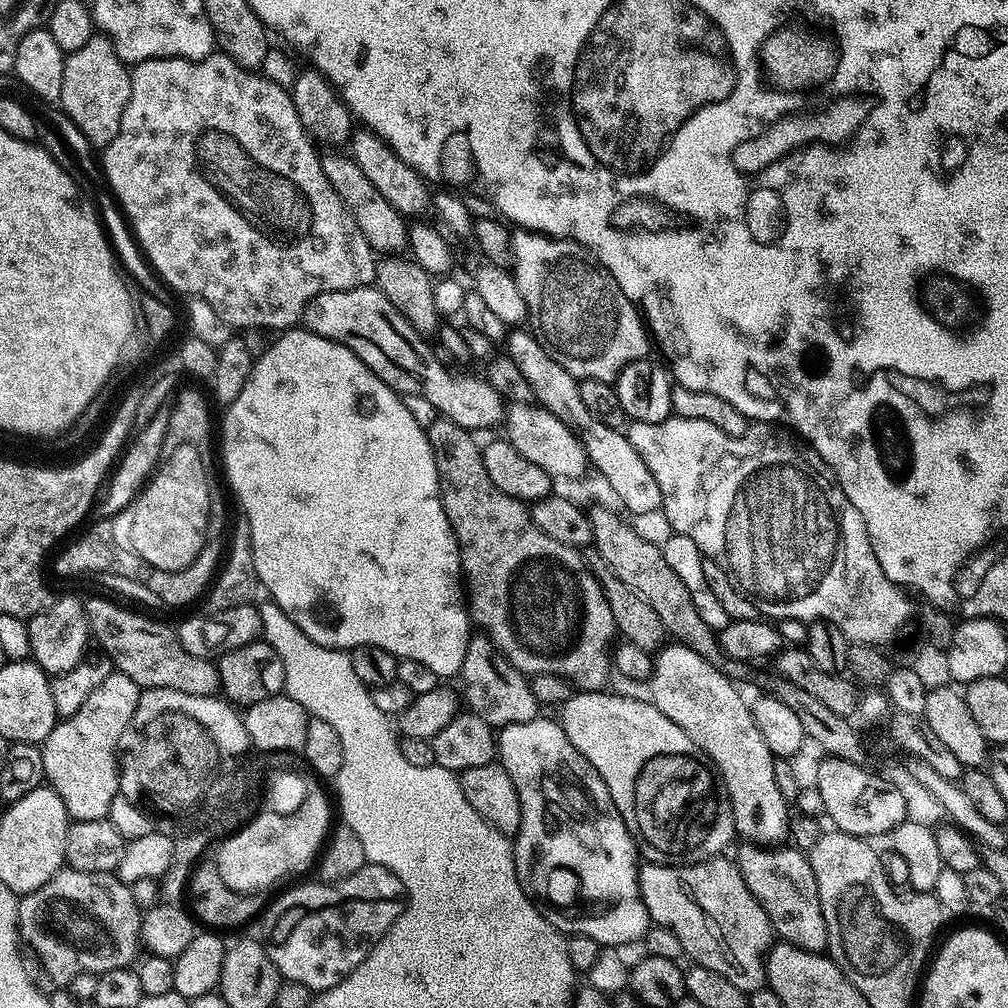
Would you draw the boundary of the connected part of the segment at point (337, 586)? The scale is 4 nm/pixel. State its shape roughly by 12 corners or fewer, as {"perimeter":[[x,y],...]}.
{"perimeter":[[303,326],[223,409],[259,587],[455,677],[426,429]]}

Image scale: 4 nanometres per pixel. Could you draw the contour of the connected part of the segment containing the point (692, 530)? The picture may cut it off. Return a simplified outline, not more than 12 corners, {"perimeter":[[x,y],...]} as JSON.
{"perimeter":[[633,420],[662,516],[761,617],[907,622],[862,514],[776,426]]}

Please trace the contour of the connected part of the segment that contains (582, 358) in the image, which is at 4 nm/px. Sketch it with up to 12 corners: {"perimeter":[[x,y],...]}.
{"perimeter":[[511,233],[527,327],[577,380],[649,355],[622,286],[578,242]]}

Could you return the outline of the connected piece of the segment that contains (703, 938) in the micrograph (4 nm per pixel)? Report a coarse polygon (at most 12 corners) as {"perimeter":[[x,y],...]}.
{"perimeter":[[731,859],[644,862],[649,921],[747,994],[765,987],[766,910]]}

